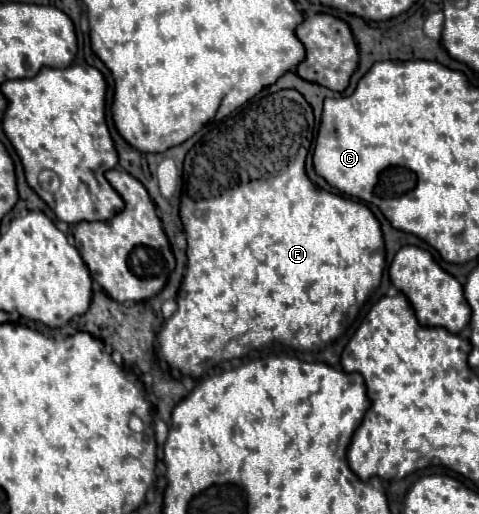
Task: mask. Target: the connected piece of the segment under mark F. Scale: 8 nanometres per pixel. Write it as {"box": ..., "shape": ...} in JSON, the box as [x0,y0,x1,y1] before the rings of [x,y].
{"box":[157,89,385,381],"shape":[[[283,89],[283,91],[277,91],[277,93],[271,93],[271,95],[265,95],[261,99],[253,99],[249,101],[247,105],[243,105],[241,109],[237,109],[235,113],[231,113],[229,117],[225,117],[223,121],[219,121],[211,131],[207,131],[195,145],[193,149],[189,149],[187,157],[185,157],[185,167],[183,167],[183,193],[181,193],[181,201],[179,201],[179,217],[181,217],[181,223],[183,223],[183,231],[187,235],[187,271],[185,271],[185,277],[183,277],[183,283],[179,287],[179,295],[177,295],[177,311],[173,313],[171,319],[167,319],[157,335],[157,359],[165,361],[169,365],[169,369],[175,369],[179,371],[183,377],[195,377],[193,381],[197,381],[201,375],[205,375],[207,371],[211,371],[213,367],[217,367],[219,363],[223,361],[229,361],[229,359],[241,359],[245,357],[249,351],[257,351],[257,349],[263,349],[263,347],[271,347],[271,341],[273,343],[279,343],[283,347],[291,347],[293,351],[319,351],[323,345],[327,345],[327,341],[333,341],[341,331],[345,331],[345,327],[349,327],[353,323],[353,319],[357,317],[359,313],[359,307],[365,303],[367,295],[379,287],[381,283],[381,275],[383,275],[383,265],[385,265],[385,247],[383,247],[383,235],[381,235],[381,227],[379,227],[379,221],[375,219],[375,215],[369,211],[369,207],[365,207],[363,203],[359,201],[353,201],[353,199],[345,199],[341,195],[333,195],[333,193],[327,193],[327,191],[319,191],[315,189],[315,185],[309,181],[309,177],[305,175],[305,157],[309,153],[309,147],[311,147],[311,141],[313,141],[313,111],[311,107],[307,105],[307,101],[293,89]]]}

